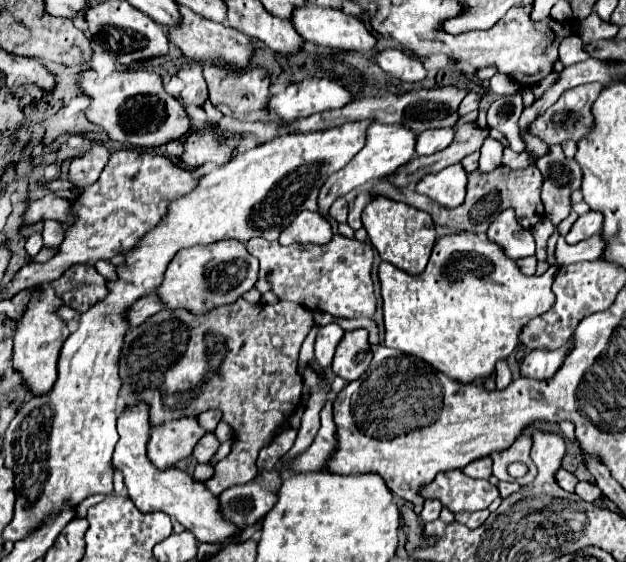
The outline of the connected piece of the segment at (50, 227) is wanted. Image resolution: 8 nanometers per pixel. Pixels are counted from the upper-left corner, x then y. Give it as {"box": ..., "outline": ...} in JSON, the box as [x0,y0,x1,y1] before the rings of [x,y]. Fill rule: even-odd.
{"box":[43,220,65,248],"outline":[[[47,220],[45,222],[45,228],[43,228],[43,242],[45,246],[49,248],[57,248],[59,246],[59,238],[65,238],[65,230],[59,222],[53,222],[53,220]]]}

